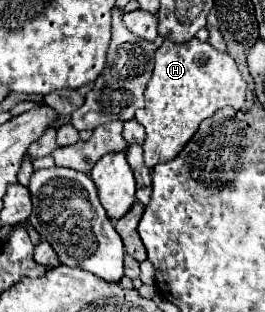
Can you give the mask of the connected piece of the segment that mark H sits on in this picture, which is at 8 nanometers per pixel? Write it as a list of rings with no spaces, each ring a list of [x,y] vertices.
[[[197,37],[187,43],[165,39],[155,53],[155,69],[145,89],[145,107],[135,115],[147,131],[143,143],[147,167],[153,169],[157,163],[165,163],[175,157],[193,137],[199,123],[213,111],[225,105],[241,109],[245,105],[245,95],[247,83],[229,53],[221,53],[209,41],[199,41]]]

